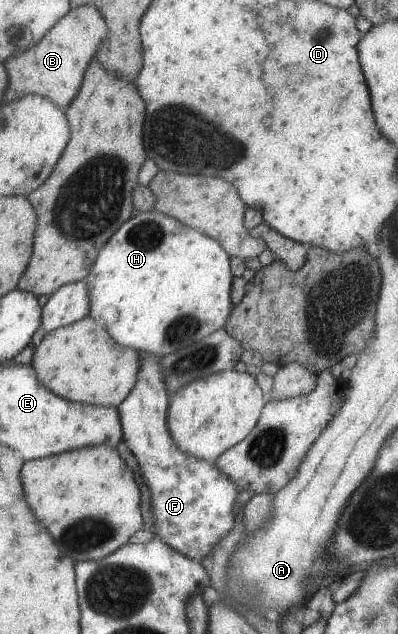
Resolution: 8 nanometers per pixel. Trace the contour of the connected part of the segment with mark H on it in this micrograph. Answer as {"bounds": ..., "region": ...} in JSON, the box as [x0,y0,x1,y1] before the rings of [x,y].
{"bounds":[84,210,233,358],"region":[[[154,210],[139,212],[139,214],[132,216],[132,218],[126,220],[126,222],[122,222],[121,226],[118,226],[118,230],[112,234],[112,237],[98,252],[95,262],[92,264],[88,275],[84,278],[86,290],[88,290],[88,318],[102,326],[114,343],[134,351],[140,351],[144,354],[160,358],[162,355],[175,352],[176,350],[188,346],[188,344],[201,340],[204,336],[208,336],[208,334],[220,329],[224,325],[224,322],[228,319],[231,309],[233,308],[233,304],[230,301],[230,287],[232,281],[229,257],[226,252],[218,246],[218,242],[214,242],[212,238],[200,234],[200,232],[192,230],[192,228],[182,226],[180,222],[176,222],[174,218],[164,216],[164,214],[160,214],[160,212]]]}

